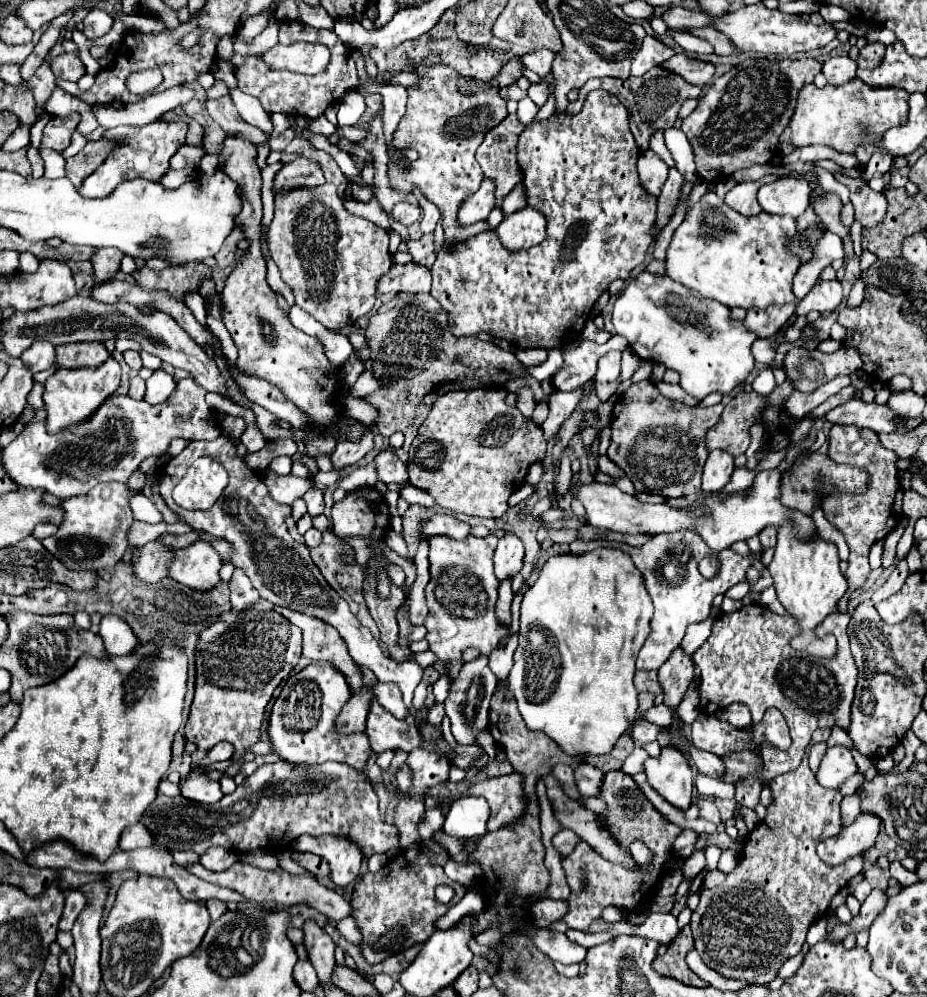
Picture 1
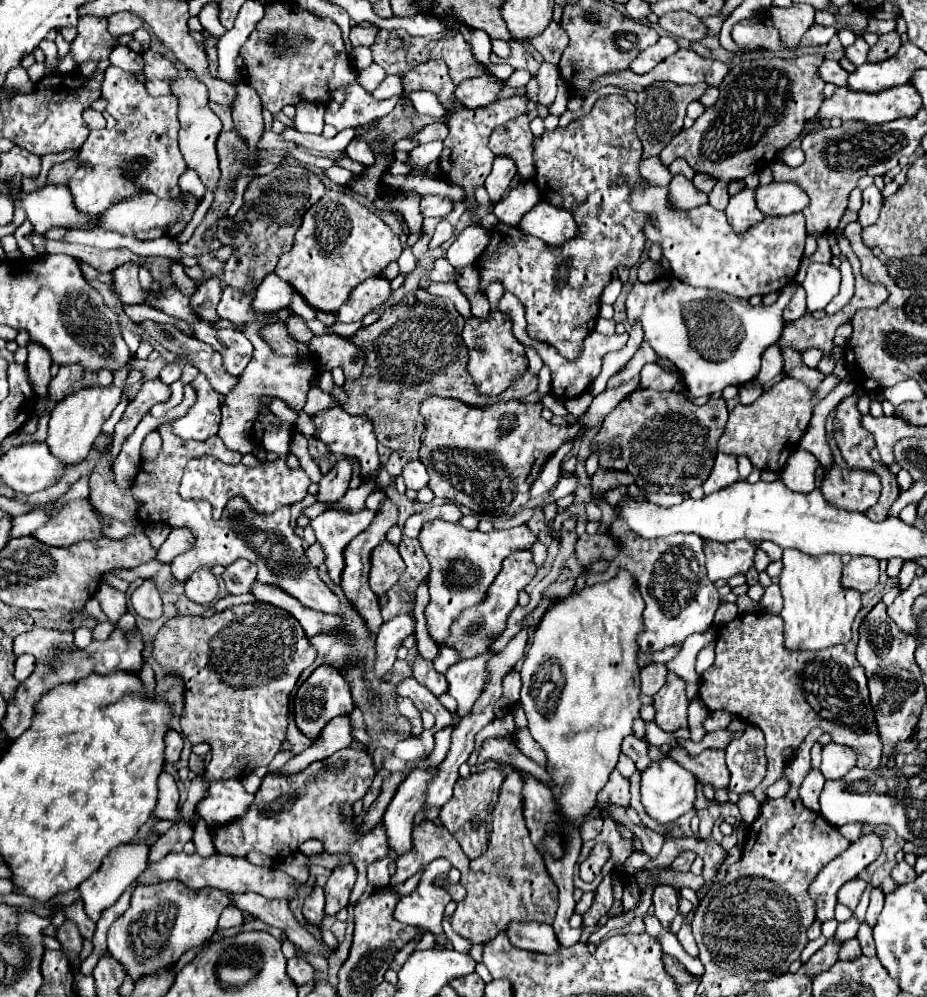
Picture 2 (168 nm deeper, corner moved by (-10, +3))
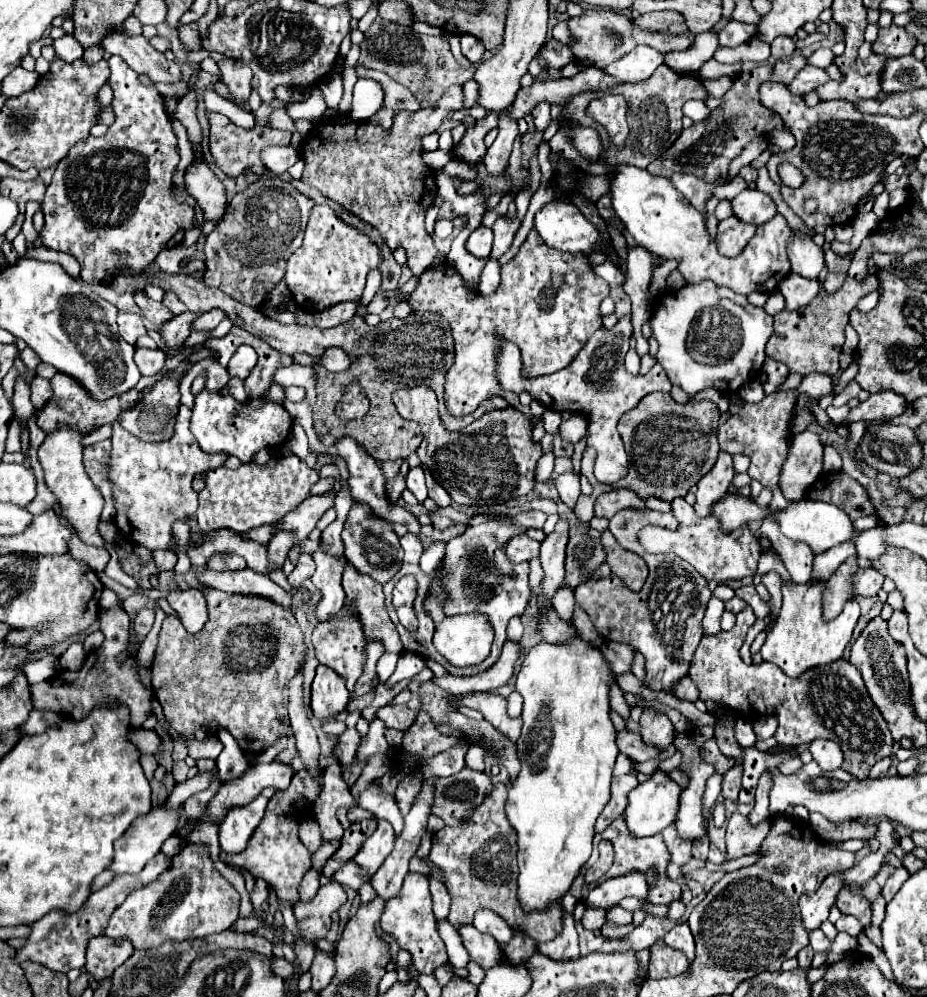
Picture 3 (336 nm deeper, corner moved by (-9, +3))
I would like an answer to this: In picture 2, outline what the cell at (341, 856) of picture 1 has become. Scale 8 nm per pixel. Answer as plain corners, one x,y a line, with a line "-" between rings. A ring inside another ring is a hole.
342,864
332,870
332,876
328,878
324,886
326,894
326,916
334,916
338,910
346,908
348,896
352,892
352,886
356,882
356,868
352,864

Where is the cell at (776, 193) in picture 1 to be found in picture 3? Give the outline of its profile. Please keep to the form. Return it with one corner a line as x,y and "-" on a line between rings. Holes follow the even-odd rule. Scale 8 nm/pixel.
747,188
737,198
733,198
731,210
733,210
733,216
739,218
741,222
755,224
755,226
765,224
777,214
773,200
767,194
753,188

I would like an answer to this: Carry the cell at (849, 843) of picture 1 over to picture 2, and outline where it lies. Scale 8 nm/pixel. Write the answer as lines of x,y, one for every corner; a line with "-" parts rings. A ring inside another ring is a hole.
876,832
862,834
856,842
852,842
840,856
820,870
816,882
812,882
812,898
816,898
816,918
820,922
834,918
836,892
838,888
856,878
868,864
872,864
882,852
882,836

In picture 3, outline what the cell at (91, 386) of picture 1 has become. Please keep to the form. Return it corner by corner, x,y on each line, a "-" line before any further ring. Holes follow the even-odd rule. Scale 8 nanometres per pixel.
57,430
55,434
47,434
45,442
39,448
39,462
45,472
45,486
55,494
55,500
63,512
63,516
69,520
69,524
75,528
81,542
95,548
105,548
105,540
99,534
99,518
103,510
103,496
99,488
91,482
83,468
83,446
81,446
83,434
75,434
73,430

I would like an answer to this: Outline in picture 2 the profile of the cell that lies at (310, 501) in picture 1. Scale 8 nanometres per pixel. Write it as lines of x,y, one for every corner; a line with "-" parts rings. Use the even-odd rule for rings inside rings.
363,509
358,513
326,510
316,516
310,526
316,532
316,540
322,544
326,554
326,564
334,582
340,580
340,572
344,568
344,546
356,538
360,532
368,528
376,518
374,510

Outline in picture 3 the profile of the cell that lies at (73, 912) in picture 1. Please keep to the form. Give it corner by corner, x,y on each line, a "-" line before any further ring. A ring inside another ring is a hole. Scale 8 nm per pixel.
99,936
89,942
85,970
95,976
95,980
109,978
129,956
133,954
133,944
129,938
107,938

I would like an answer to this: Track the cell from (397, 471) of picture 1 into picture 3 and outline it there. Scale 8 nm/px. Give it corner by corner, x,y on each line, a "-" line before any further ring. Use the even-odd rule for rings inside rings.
419,466
409,470
409,474
407,474
407,488
413,492
413,496
415,496
419,502
425,502
425,500
427,500
425,476
423,476
423,470
421,470

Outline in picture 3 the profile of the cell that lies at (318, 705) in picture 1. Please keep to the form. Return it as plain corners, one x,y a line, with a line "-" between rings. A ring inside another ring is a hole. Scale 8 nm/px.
319,664
311,686
313,714
323,722
327,718
333,718
337,712
345,710
347,702
349,702
349,692
345,688
343,678
339,678
335,670

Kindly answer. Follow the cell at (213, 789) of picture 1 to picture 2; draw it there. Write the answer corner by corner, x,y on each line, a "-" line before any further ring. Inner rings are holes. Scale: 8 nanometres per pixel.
236,778
226,782
212,782
208,796
198,802
198,812
210,826
222,826
224,822
232,822
232,818
244,814
252,798
254,796
244,792
240,780

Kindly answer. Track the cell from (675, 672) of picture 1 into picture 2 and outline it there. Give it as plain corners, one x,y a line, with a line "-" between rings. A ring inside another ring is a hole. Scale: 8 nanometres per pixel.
668,672
666,684
654,696
656,724
666,732
688,728
688,704
690,700
686,698
686,682
678,674

